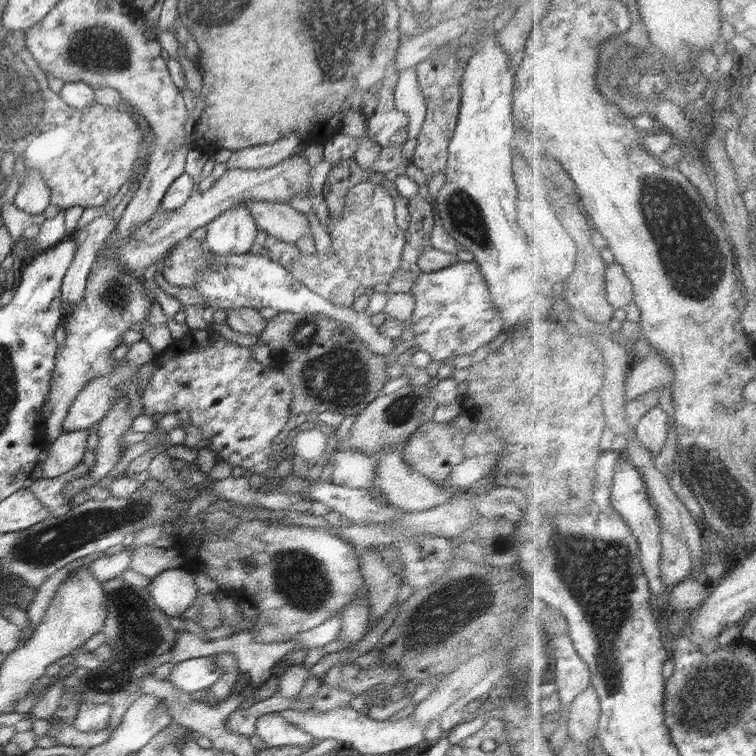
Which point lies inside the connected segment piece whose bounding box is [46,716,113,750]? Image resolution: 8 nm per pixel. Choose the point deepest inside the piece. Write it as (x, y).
(64, 734)

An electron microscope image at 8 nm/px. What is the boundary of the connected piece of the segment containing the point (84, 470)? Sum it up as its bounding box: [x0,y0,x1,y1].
[31,459,91,516]

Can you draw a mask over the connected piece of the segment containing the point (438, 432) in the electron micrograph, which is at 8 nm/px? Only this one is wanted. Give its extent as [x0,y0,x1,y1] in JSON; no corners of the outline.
[402,420,465,486]

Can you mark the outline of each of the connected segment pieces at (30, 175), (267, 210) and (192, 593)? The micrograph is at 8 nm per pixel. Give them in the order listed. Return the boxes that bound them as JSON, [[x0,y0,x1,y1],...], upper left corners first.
[[14,169,50,214],[239,200,313,245],[147,568,201,617]]

